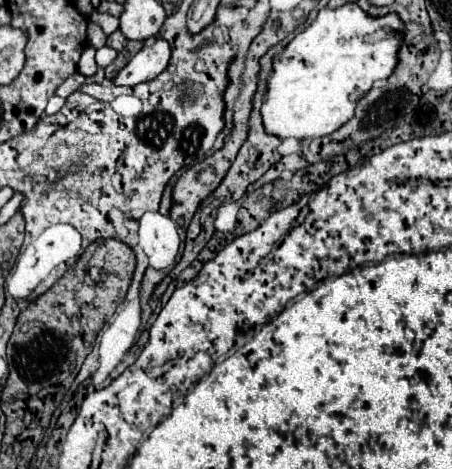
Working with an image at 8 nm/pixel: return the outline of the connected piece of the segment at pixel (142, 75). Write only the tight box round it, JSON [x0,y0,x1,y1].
[114,38,170,86]

